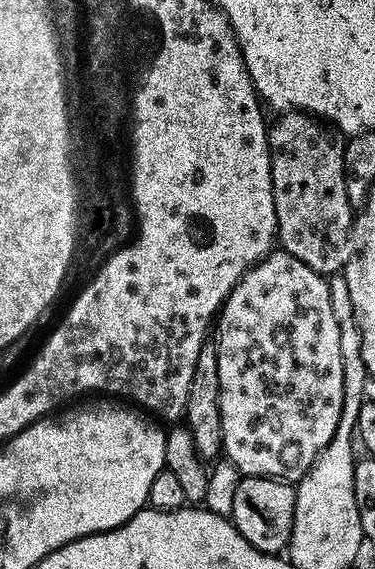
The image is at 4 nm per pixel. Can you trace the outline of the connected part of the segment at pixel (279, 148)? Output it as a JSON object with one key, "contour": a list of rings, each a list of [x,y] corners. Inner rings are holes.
{"contour":[[[283,111],[278,114],[275,122],[270,122],[267,130],[268,151],[271,153],[272,167],[272,191],[273,203],[276,205],[276,227],[278,229],[277,241],[281,246],[282,252],[293,255],[301,259],[313,271],[324,275],[338,274],[344,268],[346,260],[349,259],[349,247],[347,244],[350,239],[350,231],[353,220],[353,206],[349,203],[349,195],[345,195],[345,171],[343,170],[343,146],[340,134],[336,132],[330,124],[324,123],[320,118],[302,111]]]}

